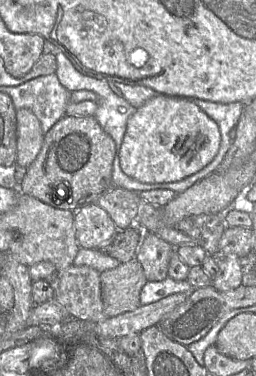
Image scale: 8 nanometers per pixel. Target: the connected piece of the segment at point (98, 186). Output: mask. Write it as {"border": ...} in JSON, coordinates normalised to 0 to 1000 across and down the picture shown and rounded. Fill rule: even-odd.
{"border":[[[367,309],[242,311],[180,356],[164,394],[109,444],[70,505],[219,556],[297,564],[316,551],[375,540],[438,489],[453,383]],[[230,505],[254,505],[227,519]]]}

